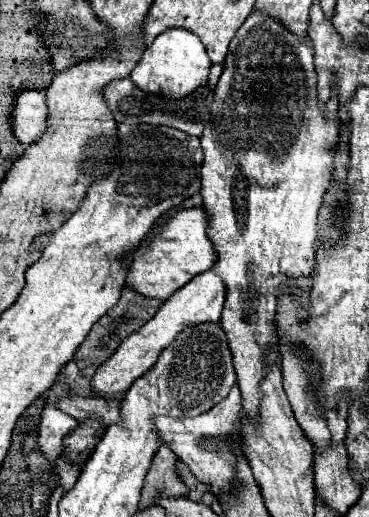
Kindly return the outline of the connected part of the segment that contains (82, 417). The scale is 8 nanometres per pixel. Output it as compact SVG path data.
M70 394L58 404L58 408L74 416L78 422L94 420L94 422L100 422L104 428L122 422L120 410L116 406L110 406L104 398L84 398L84 396Z

